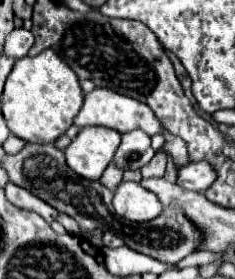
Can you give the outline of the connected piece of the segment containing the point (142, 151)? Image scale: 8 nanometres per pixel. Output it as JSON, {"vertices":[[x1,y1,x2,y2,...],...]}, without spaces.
{"vertices":[[136,130,130,134,122,134,122,142,114,154,114,164,120,170,138,170,146,162,150,162,152,156,154,150,150,146,150,136]]}

